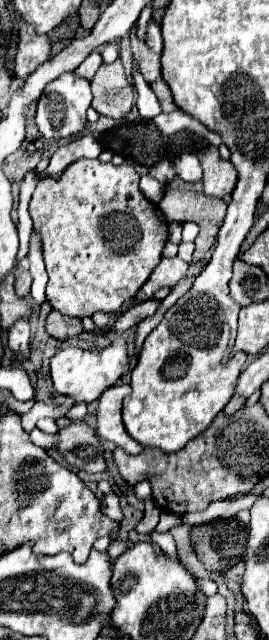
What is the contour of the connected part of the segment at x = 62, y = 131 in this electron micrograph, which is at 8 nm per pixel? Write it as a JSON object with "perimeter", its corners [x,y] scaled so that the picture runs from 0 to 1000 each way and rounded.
{"perimeter":[[[279,113],[227,116],[212,125],[167,134],[152,156],[138,159],[138,200],[175,219],[227,219],[294,209],[323,194],[323,169],[338,166],[338,134],[331,125],[294,122]]]}

